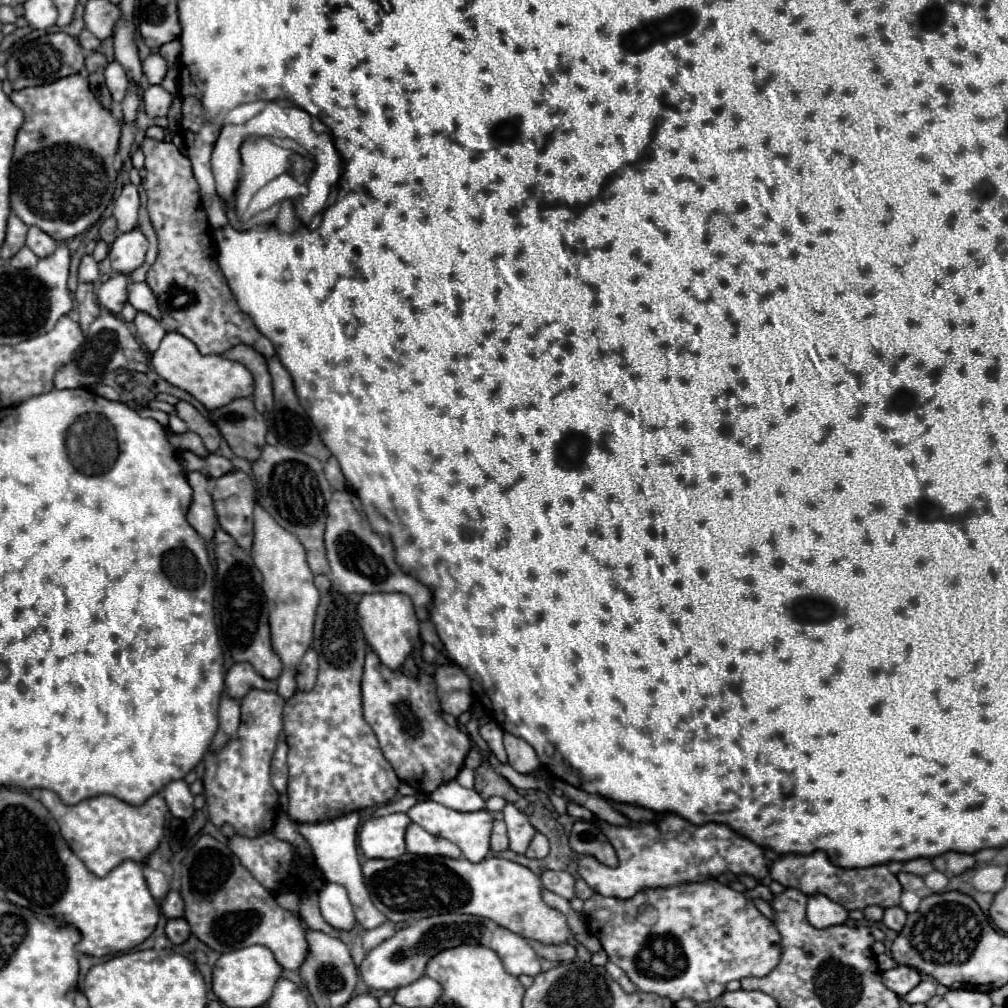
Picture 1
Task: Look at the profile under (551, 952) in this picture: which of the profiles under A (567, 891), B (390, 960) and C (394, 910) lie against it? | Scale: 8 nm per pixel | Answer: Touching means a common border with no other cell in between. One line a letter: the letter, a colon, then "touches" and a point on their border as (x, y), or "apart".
A: apart
B: touches (534, 949)
C: touches (545, 943)

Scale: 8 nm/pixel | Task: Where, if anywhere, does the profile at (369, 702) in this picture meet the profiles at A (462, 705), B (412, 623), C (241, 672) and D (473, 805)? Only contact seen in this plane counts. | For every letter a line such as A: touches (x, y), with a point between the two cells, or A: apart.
A: touches (435, 691)
B: touches (381, 661)
C: apart
D: touches (440, 785)

